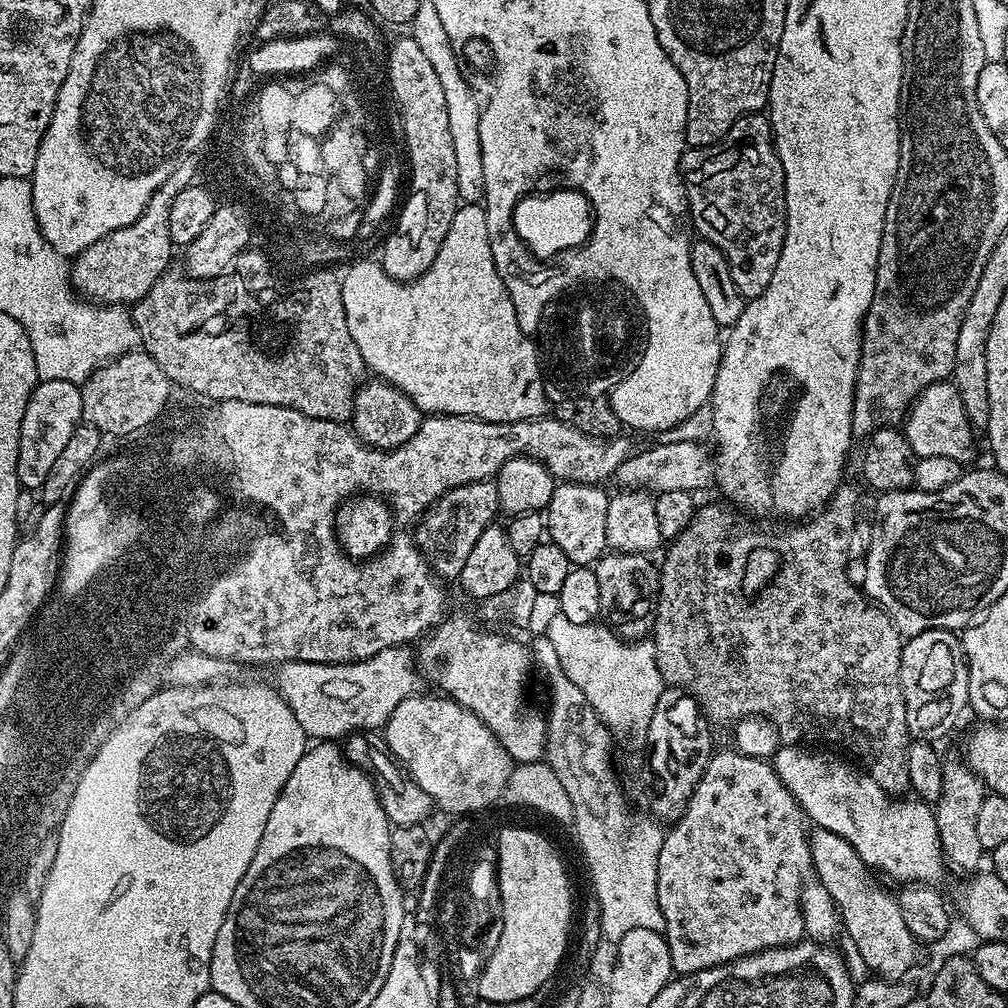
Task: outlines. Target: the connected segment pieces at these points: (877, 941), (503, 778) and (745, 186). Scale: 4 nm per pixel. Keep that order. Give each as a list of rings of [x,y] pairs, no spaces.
[[[815,827],[809,833],[813,873],[828,890],[838,909],[841,925],[873,975],[885,981],[901,981],[920,960],[923,945],[910,933],[897,897],[876,880],[858,852],[840,835]]]
[[[413,694],[398,702],[398,706],[394,706],[394,714],[390,714],[384,723],[384,740],[388,743],[389,750],[397,756],[395,759],[406,773],[407,779],[414,781],[432,799],[439,811],[441,808],[444,812],[453,812],[453,817],[459,818],[465,814],[491,809],[491,804],[499,796],[501,798],[505,795],[514,762],[500,739],[476,715],[456,700],[450,700],[443,694],[435,695]]]
[[[753,114],[738,118],[723,140],[710,148],[688,148],[680,160],[680,175],[688,198],[691,227],[703,239],[718,246],[722,254],[726,254],[730,274],[734,274],[734,286],[738,286],[745,301],[755,300],[766,290],[766,286],[770,286],[770,278],[774,278],[786,238],[784,171],[767,115]]]

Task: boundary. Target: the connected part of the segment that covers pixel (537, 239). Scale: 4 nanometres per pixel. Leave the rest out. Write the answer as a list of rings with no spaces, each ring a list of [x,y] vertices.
[[[565,186],[546,196],[529,194],[521,197],[519,203],[513,205],[513,224],[517,236],[525,247],[531,250],[533,257],[540,260],[563,255],[579,248],[585,243],[594,230],[594,214],[591,201],[579,189]]]

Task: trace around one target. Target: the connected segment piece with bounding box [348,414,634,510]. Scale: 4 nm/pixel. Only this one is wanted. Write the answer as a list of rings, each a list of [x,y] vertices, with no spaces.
[[[432,414],[421,419],[418,434],[401,448],[381,450],[376,456],[368,456],[364,464],[348,468],[348,472],[352,472],[348,484],[356,484],[356,476],[360,476],[364,484],[376,484],[376,488],[390,494],[391,506],[400,508],[404,504],[403,480],[408,480],[409,502],[424,510],[451,488],[495,477],[496,471],[511,456],[534,454],[557,481],[600,486],[605,483],[603,480],[611,481],[618,468],[634,454],[631,442],[622,439],[587,436],[555,418],[499,424],[471,420],[468,416]]]

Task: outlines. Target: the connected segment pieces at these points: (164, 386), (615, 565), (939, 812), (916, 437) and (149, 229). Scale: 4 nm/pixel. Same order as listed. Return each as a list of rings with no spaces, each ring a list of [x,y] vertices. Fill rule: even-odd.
[[[143,350],[127,352],[115,360],[101,364],[89,380],[82,385],[84,397],[83,419],[92,424],[105,437],[132,436],[148,428],[168,404],[170,381],[158,362]]]
[[[613,552],[600,557],[594,565],[598,591],[602,597],[602,620],[617,636],[631,642],[651,633],[660,601],[660,573],[647,555],[638,552]]]
[[[945,759],[943,771],[941,796],[934,803],[940,849],[944,851],[944,859],[949,869],[957,868],[960,872],[972,874],[981,867],[981,865],[979,866],[980,859],[983,856],[985,859],[986,856],[982,842],[978,842],[977,829],[978,810],[986,795],[984,781],[968,767],[963,759]]]
[[[950,382],[931,384],[912,403],[903,421],[902,431],[910,442],[913,456],[917,458],[954,458],[960,465],[968,466],[976,456],[976,448],[972,445],[974,429],[966,418],[966,410],[962,406],[958,390]]]
[[[185,162],[174,174],[170,174],[170,178],[166,178],[166,182],[162,182],[160,189],[150,198],[146,210],[133,224],[114,230],[71,261],[72,286],[81,297],[97,304],[132,306],[146,295],[173,263],[170,206],[174,206],[174,198],[178,198],[178,194],[182,194],[191,182],[192,165]]]

